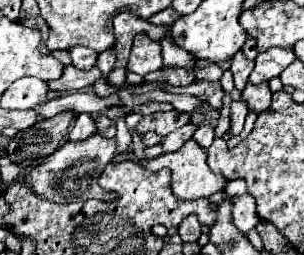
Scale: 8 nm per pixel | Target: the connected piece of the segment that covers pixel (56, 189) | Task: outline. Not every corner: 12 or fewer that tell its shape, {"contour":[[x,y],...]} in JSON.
{"contour":[[66,142],[20,184],[56,204],[117,196],[98,186],[116,142]]}

